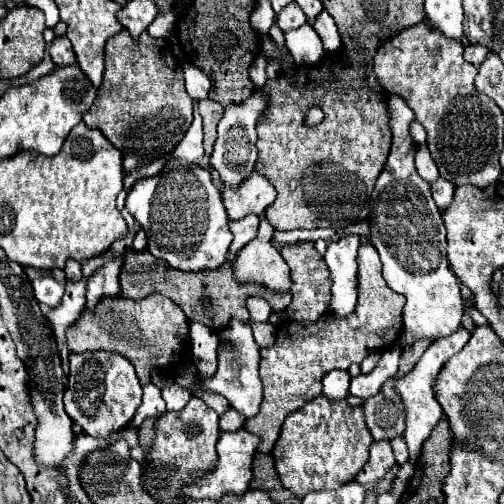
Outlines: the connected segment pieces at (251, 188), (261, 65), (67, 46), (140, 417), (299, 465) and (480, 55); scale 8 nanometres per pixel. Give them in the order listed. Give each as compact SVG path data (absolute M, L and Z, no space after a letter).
M257 171L251 173L243 185L231 189L231 185L221 187L221 197L227 209L229 221L243 219L249 213L263 215L263 211L275 201L275 187Z
M262 55L257 56L251 65L251 79L253 79L255 87L265 85L265 81L267 81L267 77L265 77L265 67L265 57Z
M55 37L49 47L49 55L57 67L65 67L65 65L75 63L75 53L73 53L71 41L67 37Z
M153 383L143 387L143 403L137 407L137 413L133 417L133 425L139 427L147 417L161 417L163 413L167 413L165 409L165 401L161 397L161 389L155 387Z
M325 395L315 397L313 401L305 403L301 409L287 415L283 429L279 433L279 439L271 451L271 457L275 461L275 469L279 473L279 479L285 489L289 489L295 497L303 499L311 491L325 491L325 489L337 489L351 479L357 477L357 473L363 469L363 465L369 459L369 447L373 443L373 437L365 425L363 409L351 407L347 401L327 401Z
M467 45L463 57L465 57L469 63L473 63L475 67L479 67L479 65L485 61L485 55L487 55L487 53L489 53L489 49L487 49L485 45Z

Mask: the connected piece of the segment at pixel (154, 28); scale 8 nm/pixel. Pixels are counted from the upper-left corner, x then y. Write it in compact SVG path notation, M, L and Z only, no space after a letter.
M167 11L167 13L159 13L155 17L155 21L147 27L147 33L151 37L167 37L169 35L169 29L173 27L175 23L175 13L173 11Z

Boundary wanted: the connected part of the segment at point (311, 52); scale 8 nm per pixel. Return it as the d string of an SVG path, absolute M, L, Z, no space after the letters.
M307 23L295 31L287 31L285 41L297 65L317 65L325 55L321 37Z

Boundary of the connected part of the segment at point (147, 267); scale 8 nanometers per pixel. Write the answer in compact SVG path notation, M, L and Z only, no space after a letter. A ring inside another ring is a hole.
M127 251L123 257L123 269L119 275L119 285L121 285L121 297L125 299L143 299L153 291L159 291L161 295L169 297L171 301L175 301L185 315L189 317L189 321L199 321L205 323L207 327L211 327L213 331L221 331L225 329L233 319L247 323L249 321L249 309L247 309L247 299L249 297L263 297L271 309L277 313L285 311L287 305L291 303L291 293L275 293L271 289L265 287L253 287L253 285L239 285L233 279L231 273L231 259L235 255L229 253L227 263L223 263L219 269L215 271L197 271L197 273L183 273L179 269L171 269L169 265L165 265L165 261L159 261L157 257L151 257L151 253L145 251ZM205 295L211 299L211 307L201 305L199 297Z

